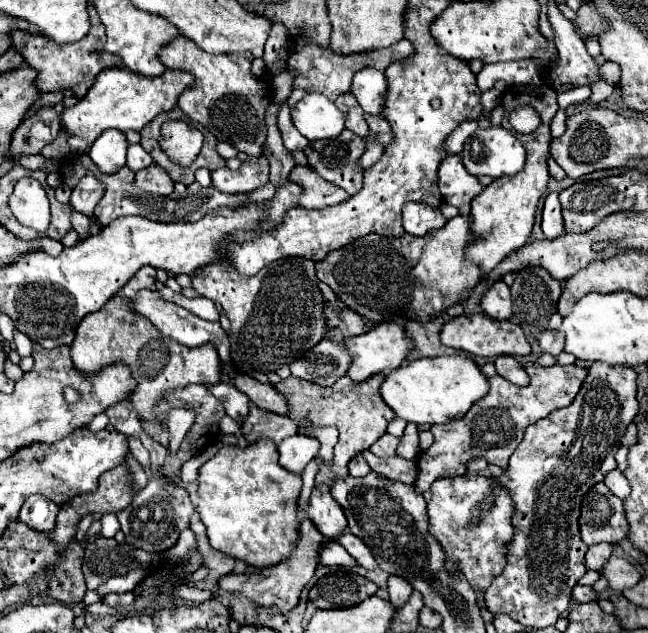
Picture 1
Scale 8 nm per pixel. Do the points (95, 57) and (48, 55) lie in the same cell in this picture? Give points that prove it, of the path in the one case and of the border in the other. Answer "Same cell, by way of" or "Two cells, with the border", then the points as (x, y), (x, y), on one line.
Same cell, by way of (87, 60)

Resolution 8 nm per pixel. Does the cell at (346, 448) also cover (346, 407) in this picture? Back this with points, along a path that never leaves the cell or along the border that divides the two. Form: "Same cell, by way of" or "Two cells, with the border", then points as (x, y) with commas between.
Same cell, by way of (351, 423)

